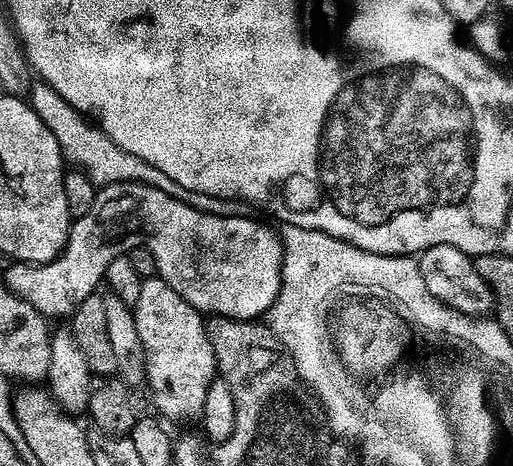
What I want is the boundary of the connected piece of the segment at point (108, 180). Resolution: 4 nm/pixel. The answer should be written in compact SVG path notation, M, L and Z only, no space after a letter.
M33 81L32 89L27 93L26 98L33 112L44 121L46 128L54 132L54 140L58 140L60 155L64 157L65 163L75 164L83 170L98 188L115 182L145 182L148 186L158 188L190 204L196 210L203 210L205 214L233 213L233 199L215 198L206 192L194 192L190 188L182 188L182 184L170 180L166 172L158 172L158 168L146 164L146 160L138 160L138 156L130 156L130 152L118 148L118 144L114 144L114 140L110 140L110 136L106 136L106 132L101 130L99 125L93 124L85 115L76 111L66 99L58 96L58 92L54 92L54 88L50 88L45 82Z

